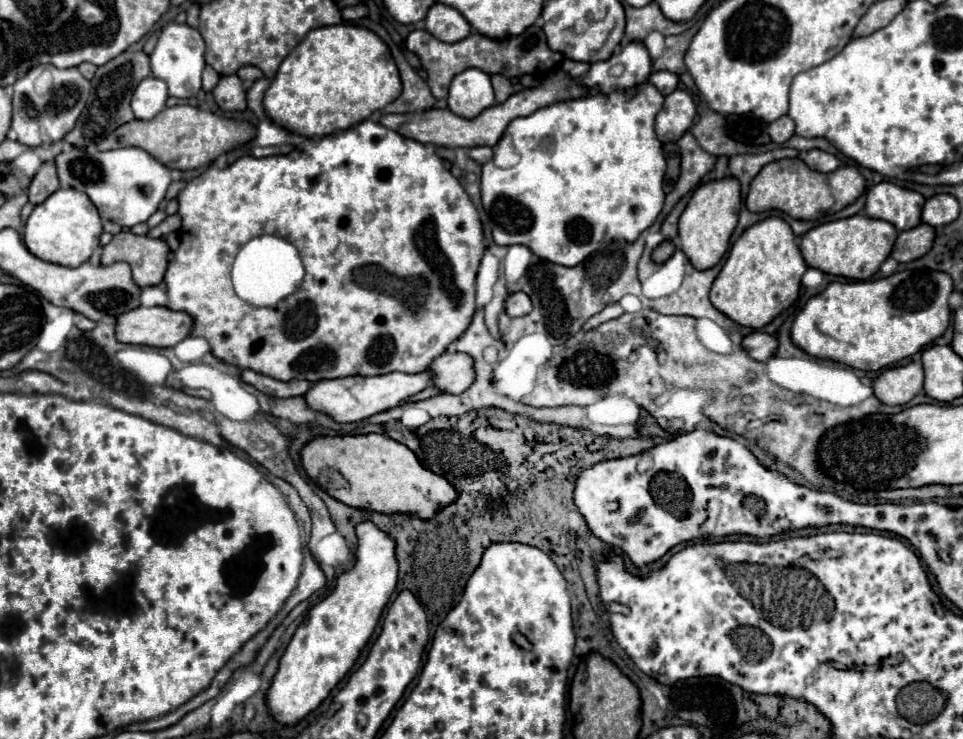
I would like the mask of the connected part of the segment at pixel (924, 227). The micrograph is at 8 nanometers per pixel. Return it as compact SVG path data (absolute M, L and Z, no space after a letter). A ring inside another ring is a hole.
M919 224L907 232L901 232L893 246L891 258L895 258L897 262L913 262L929 252L933 238L935 230L929 224Z

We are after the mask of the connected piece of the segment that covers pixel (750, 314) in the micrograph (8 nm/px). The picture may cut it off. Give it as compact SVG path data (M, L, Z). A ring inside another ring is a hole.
M769 216L747 228L733 244L713 282L711 304L733 322L761 330L797 300L805 270L807 264L795 244L789 224L777 216Z

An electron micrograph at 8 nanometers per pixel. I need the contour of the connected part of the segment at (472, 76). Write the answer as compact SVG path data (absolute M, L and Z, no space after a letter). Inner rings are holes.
M469 68L455 76L449 86L447 106L451 112L463 118L475 118L485 108L495 104L493 86L485 72L477 68Z

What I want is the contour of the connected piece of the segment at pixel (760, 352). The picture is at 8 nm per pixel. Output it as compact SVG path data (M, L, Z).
M753 332L749 334L745 340L743 340L743 348L745 352L755 358L755 360L761 360L761 362L767 362L769 358L775 356L777 352L777 338L775 336L769 336L765 332Z

